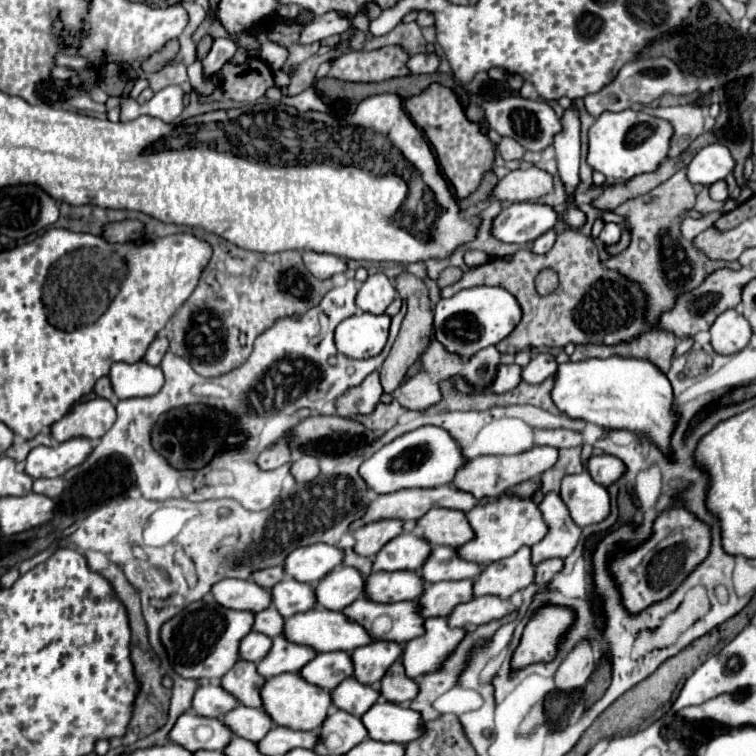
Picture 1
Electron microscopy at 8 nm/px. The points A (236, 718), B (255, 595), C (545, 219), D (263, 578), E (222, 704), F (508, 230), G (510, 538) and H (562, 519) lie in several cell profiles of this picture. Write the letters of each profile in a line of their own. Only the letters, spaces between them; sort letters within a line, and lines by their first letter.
A
B
C F
D
E
G
H

